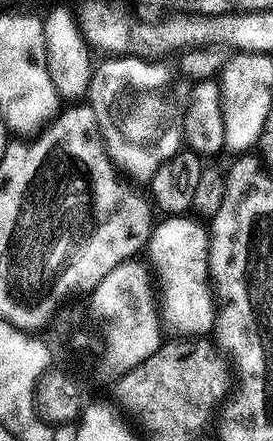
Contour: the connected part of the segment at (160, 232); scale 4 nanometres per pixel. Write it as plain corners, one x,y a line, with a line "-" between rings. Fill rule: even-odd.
186,214
166,216
153,225
148,241
149,267
160,297
160,320
165,331
174,332
170,334
178,338
202,338
214,330
216,301
208,266
210,238
207,229
197,223
201,224

